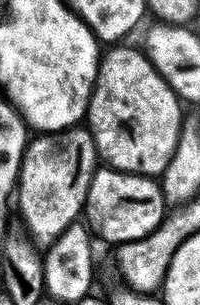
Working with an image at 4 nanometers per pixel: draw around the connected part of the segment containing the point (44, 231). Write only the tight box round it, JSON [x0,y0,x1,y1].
[17,127,101,241]

